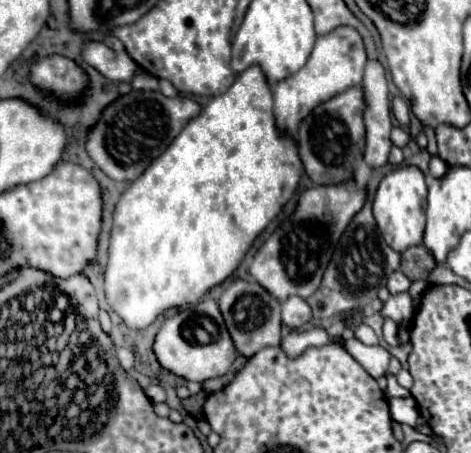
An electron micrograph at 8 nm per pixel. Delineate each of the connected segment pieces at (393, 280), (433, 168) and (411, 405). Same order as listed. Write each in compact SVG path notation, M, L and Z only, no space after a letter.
M396 270L390 278L388 278L388 290L390 290L390 294L400 294L400 292L406 292L408 288L410 288L410 284L412 284L412 280L404 274L404 272L400 272L400 270Z
M432 156L432 158L430 158L430 174L432 174L434 178L444 176L446 170L448 170L448 164L444 164L444 160L442 160L440 156Z
M390 398L390 414L400 424L414 426L418 420L418 408L414 398Z

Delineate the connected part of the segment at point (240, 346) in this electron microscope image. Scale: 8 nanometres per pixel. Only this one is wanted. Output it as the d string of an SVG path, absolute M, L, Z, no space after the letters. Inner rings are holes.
M234 280L218 300L220 312L226 320L226 326L232 334L236 350L244 356L254 356L258 350L268 346L278 346L282 338L282 316L280 316L280 300L276 300L268 290L264 290L256 282Z

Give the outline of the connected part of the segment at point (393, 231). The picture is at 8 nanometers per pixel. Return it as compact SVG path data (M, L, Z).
M402 166L392 170L384 176L384 180L378 186L376 198L374 198L374 218L376 224L386 240L388 246L402 252L410 246L416 246L422 242L424 236L424 224L426 224L426 182L424 174L418 166Z

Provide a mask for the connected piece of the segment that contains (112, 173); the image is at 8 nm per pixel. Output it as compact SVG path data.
M132 90L130 94L114 100L98 124L92 128L88 136L86 150L94 164L112 180L134 180L144 168L154 160L154 154L162 154L168 144L180 134L184 124L200 114L200 104L186 98L176 96L168 98L162 92L142 92Z

